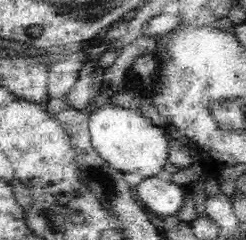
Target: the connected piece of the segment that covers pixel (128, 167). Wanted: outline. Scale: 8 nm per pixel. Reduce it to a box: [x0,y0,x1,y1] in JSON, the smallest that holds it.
[88,104,167,178]

